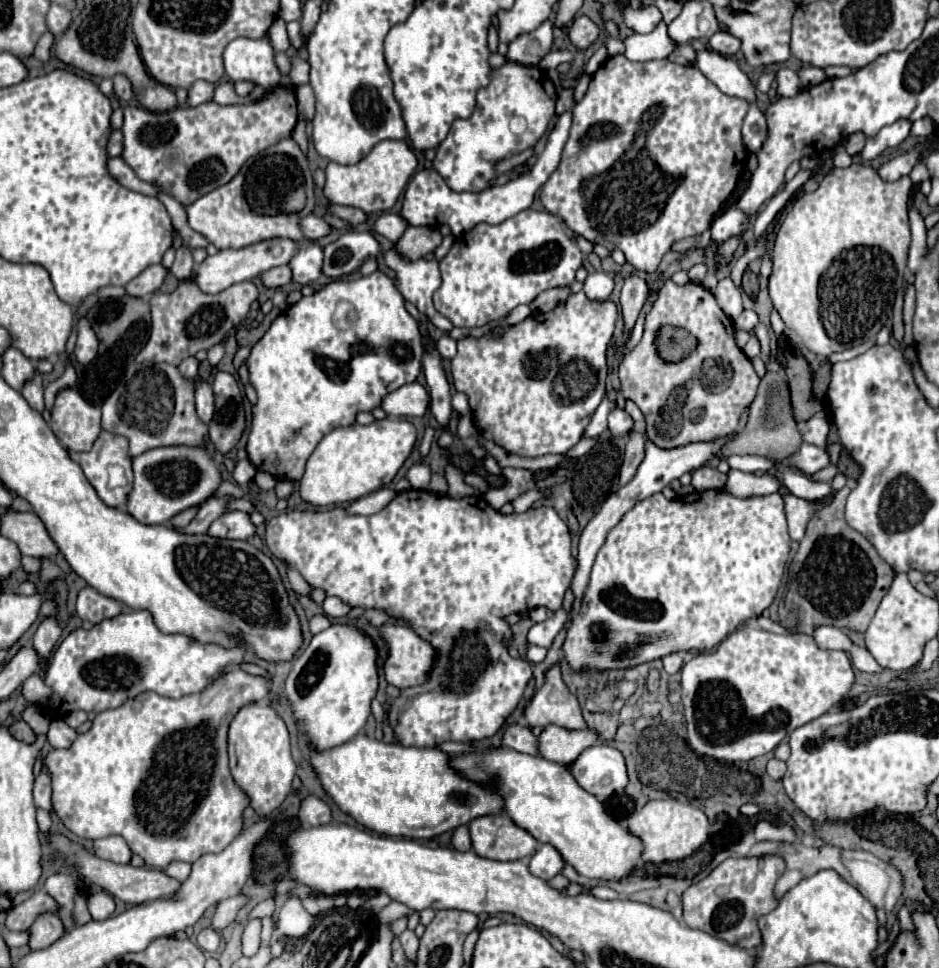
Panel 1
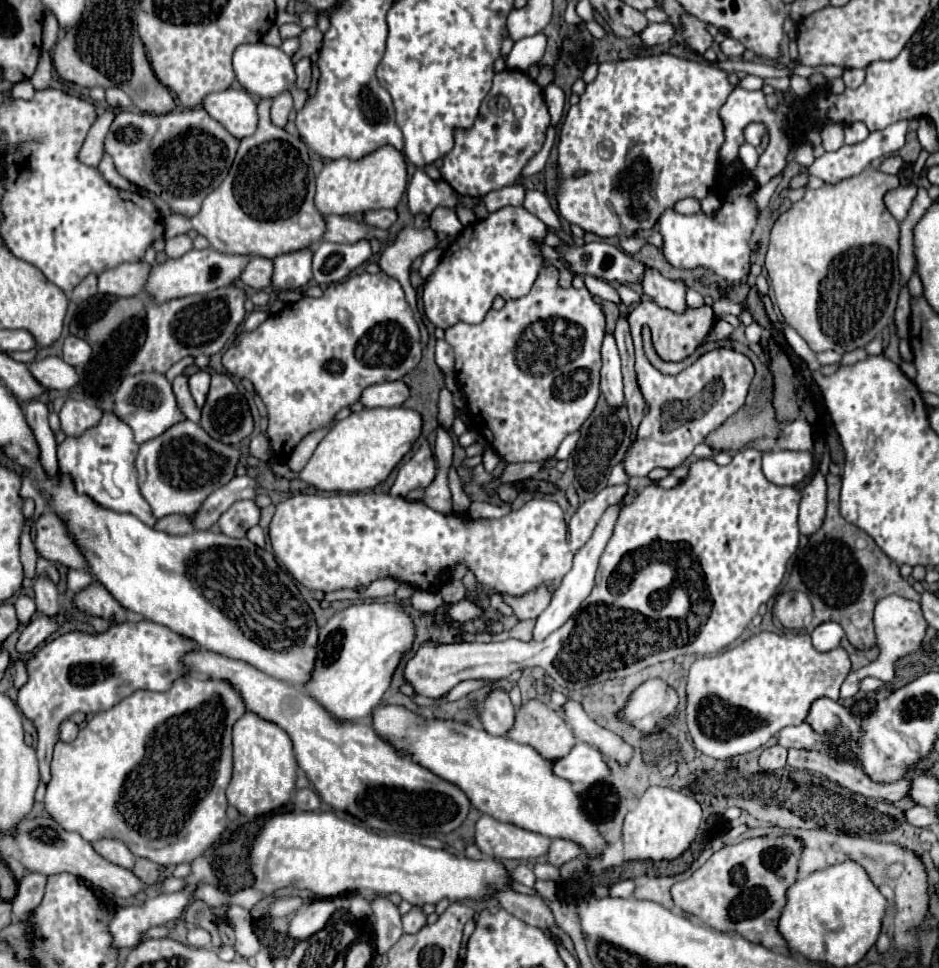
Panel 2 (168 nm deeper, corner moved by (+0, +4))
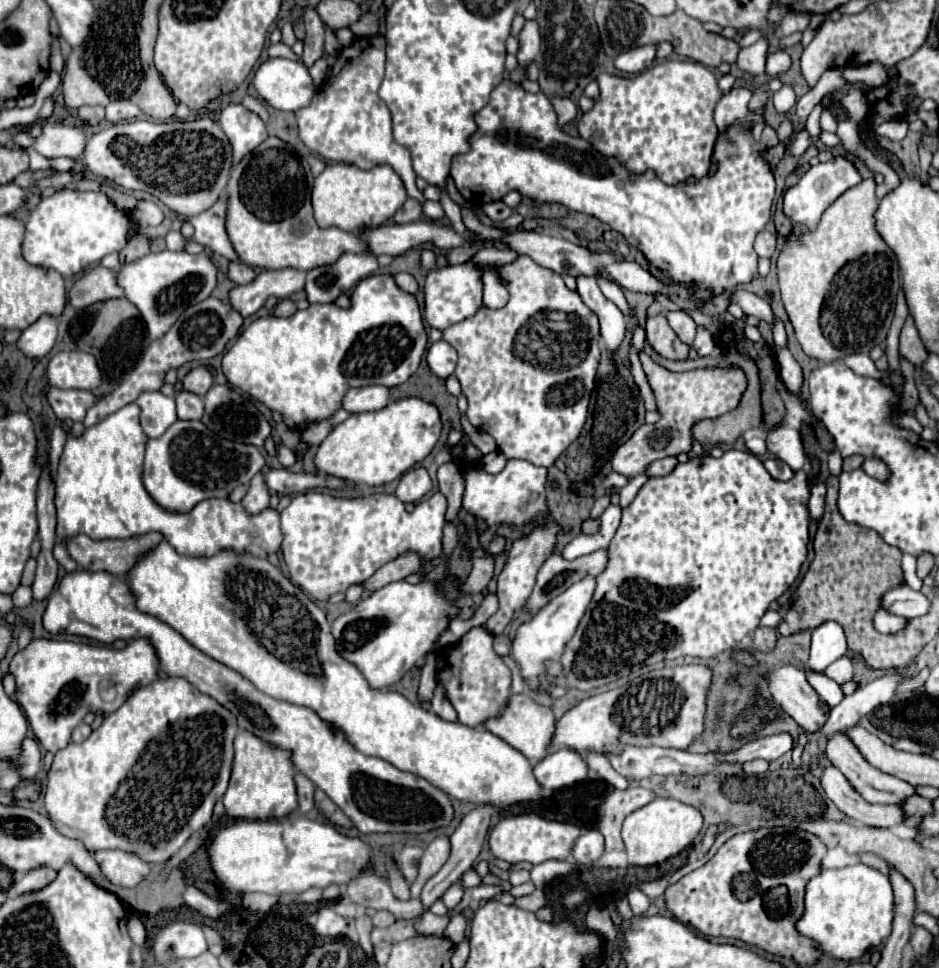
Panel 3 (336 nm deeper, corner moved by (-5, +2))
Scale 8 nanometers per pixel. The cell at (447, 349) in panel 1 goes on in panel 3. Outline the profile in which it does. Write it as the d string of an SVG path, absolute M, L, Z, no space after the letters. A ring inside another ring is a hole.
M445 340L433 342L427 352L427 362L429 362L429 368L433 374L437 374L439 378L447 378L455 372L455 366L457 366L455 348L451 344L447 344Z

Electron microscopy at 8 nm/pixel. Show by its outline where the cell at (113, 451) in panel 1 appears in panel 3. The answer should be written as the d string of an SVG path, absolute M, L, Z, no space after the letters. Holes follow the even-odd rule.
M127 404L125 408L109 414L95 426L85 428L81 436L69 436L67 444L63 448L59 468L57 468L57 490L55 490L55 508L57 508L57 540L63 542L65 538L71 538L79 532L87 534L93 540L105 540L105 538L129 538L139 536L151 530L157 530L165 534L171 546L179 554L189 556L211 556L217 554L221 548L233 548L239 552L249 550L255 556L267 556L269 552L277 552L281 546L281 528L279 528L279 514L273 508L267 508L263 514L251 516L243 510L241 504L233 504L231 500L211 498L199 502L191 512L177 514L167 512L159 504L153 502L153 498L147 494L143 482L141 482L141 470L143 470L143 454L145 454L147 436L141 430L139 424L139 406Z

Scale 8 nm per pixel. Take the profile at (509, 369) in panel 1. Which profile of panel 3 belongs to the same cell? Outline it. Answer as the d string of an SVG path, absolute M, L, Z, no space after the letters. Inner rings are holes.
M519 256L515 262L503 266L501 274L511 292L507 306L499 310L481 308L475 316L443 330L443 340L447 340L459 354L455 376L469 400L469 422L491 434L507 458L521 458L549 468L557 456L577 440L587 420L589 398L595 388L601 356L599 320L595 318L595 312L583 304L581 296L565 286L559 274L535 264L527 256Z

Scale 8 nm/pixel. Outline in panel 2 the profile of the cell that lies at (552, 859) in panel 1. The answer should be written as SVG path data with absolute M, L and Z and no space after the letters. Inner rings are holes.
M556 838L554 842L552 842L552 846L550 846L550 852L548 852L548 862L550 864L554 864L554 866L562 866L562 864L566 864L566 862L570 862L570 860L574 860L574 858L578 858L578 856L582 856L584 854L584 848L580 846L580 844L576 844L576 842L572 842L572 840L564 840L564 838Z

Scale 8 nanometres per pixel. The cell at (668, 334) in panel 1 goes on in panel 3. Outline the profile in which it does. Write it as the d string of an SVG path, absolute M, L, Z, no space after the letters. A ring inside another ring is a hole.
M645 342L645 352L663 368L671 370L671 372L687 372L687 370L695 370L695 368L711 368L711 366L729 366L729 364L737 364L737 366L743 366L743 370L747 372L747 378L749 378L749 386L739 402L739 406L731 412L731 414L723 414L715 420L703 420L703 422L697 422L693 426L693 438L699 440L703 446L711 448L711 446L719 446L719 444L733 444L745 430L749 428L761 428L763 426L763 408L761 408L761 380L759 380L759 368L757 364L747 356L747 354L739 354L735 348L729 348L725 352L721 352L719 356L705 356L705 358L695 358L695 360L689 360L689 362L671 362L659 354L655 354L655 350L651 350L651 344Z

